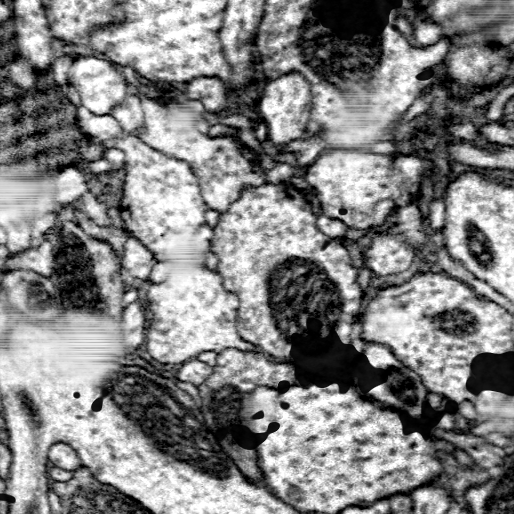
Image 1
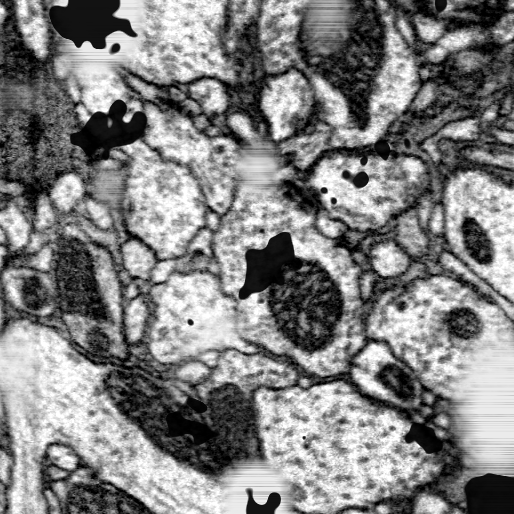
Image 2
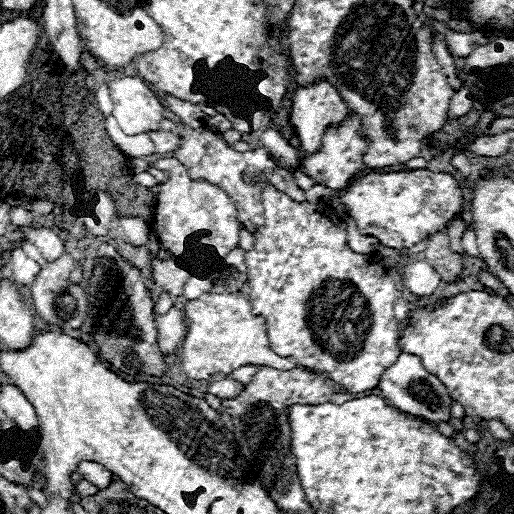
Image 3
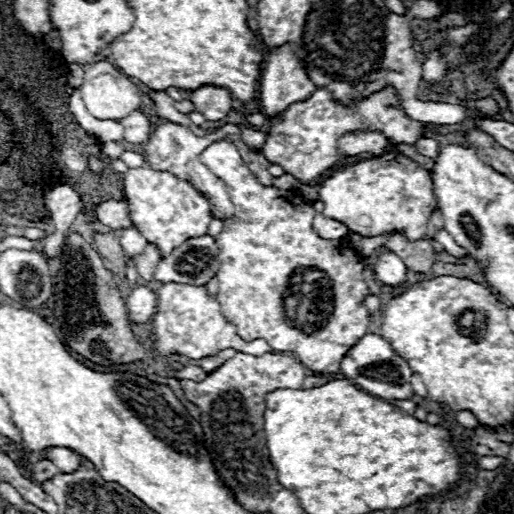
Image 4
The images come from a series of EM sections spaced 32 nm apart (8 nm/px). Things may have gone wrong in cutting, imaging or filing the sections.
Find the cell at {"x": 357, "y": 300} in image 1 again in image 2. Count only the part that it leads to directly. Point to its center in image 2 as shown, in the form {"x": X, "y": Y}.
{"x": 298, "y": 295}

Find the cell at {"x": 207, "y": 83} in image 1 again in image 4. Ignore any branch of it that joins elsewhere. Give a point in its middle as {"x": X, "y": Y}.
{"x": 214, "y": 103}

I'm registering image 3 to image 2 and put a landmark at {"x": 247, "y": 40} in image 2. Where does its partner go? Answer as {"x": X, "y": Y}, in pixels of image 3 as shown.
{"x": 279, "y": 56}

